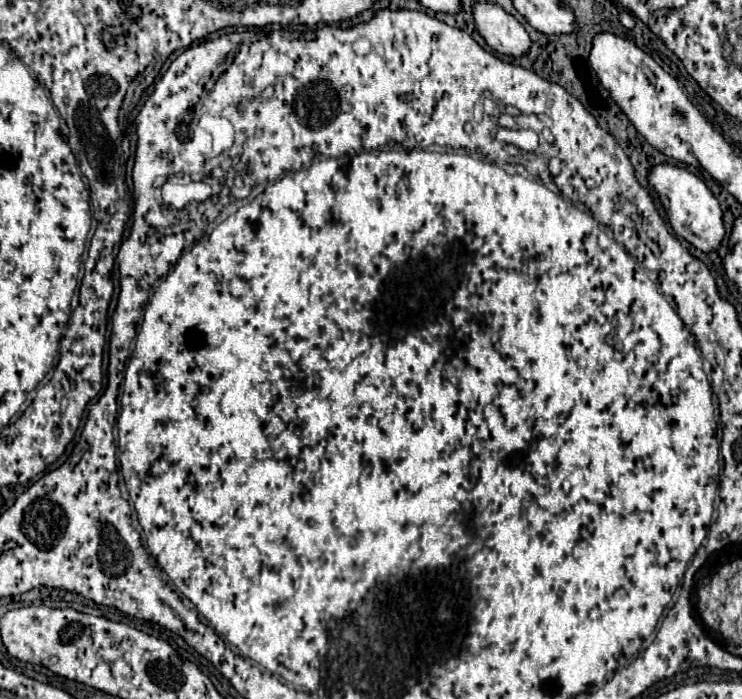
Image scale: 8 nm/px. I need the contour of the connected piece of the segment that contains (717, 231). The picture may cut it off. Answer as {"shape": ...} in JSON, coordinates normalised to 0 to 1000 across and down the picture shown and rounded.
{"shape":[[[887,236],[876,245],[873,250],[876,265],[887,273],[898,302],[903,322],[914,339],[922,339],[927,348],[933,348],[938,356],[957,362],[970,353],[976,345],[978,328],[976,328],[976,305],[970,299],[968,285],[957,273],[957,268],[938,253],[935,247],[925,245],[922,239],[908,239],[908,236]]]}

